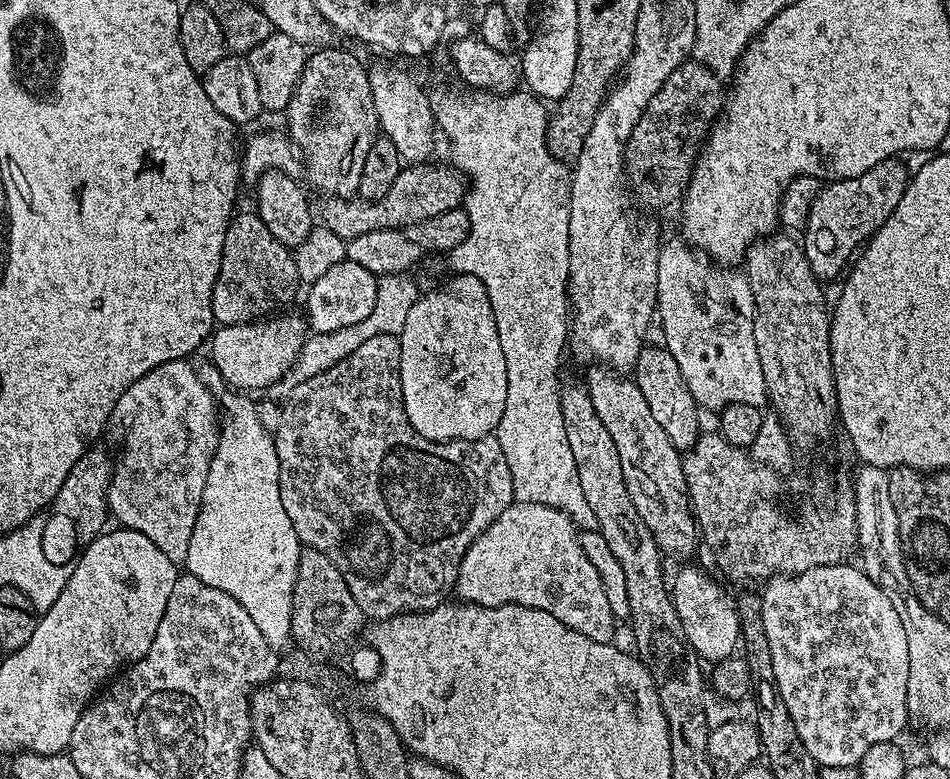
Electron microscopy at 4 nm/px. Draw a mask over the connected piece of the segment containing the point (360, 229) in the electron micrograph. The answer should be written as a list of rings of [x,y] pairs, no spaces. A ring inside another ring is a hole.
[[[413,163],[411,166],[401,167],[398,178],[394,178],[394,186],[390,186],[390,190],[386,190],[386,194],[382,194],[382,198],[377,200],[325,199],[324,209],[321,212],[319,209],[318,212],[319,219],[320,216],[324,219],[321,220],[323,227],[329,228],[338,238],[347,242],[358,238],[358,234],[370,234],[374,230],[409,228],[411,224],[420,224],[423,220],[461,207],[466,195],[465,177],[447,163],[434,163]]]

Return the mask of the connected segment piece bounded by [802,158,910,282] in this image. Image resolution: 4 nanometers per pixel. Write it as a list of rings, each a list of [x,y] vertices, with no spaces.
[[[893,158],[878,162],[878,166],[866,170],[866,174],[858,174],[858,178],[834,180],[821,187],[814,206],[810,208],[810,218],[802,229],[802,247],[817,278],[822,282],[828,282],[828,280],[834,279],[840,271],[843,273],[849,267],[853,257],[884,225],[886,218],[890,218],[890,214],[894,214],[894,206],[898,206],[898,202],[902,202],[902,194],[906,194],[909,179],[907,163],[903,159]]]

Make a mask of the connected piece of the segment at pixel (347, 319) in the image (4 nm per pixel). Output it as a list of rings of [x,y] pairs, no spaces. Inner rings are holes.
[[[345,258],[342,263],[332,266],[307,289],[305,317],[309,329],[320,335],[337,332],[365,321],[374,312],[378,284],[379,279],[372,272],[353,260]]]

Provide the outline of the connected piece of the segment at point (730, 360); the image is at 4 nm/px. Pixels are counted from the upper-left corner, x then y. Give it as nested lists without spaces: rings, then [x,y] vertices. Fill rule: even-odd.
[[[683,239],[667,241],[658,258],[656,302],[659,323],[664,323],[663,347],[674,354],[701,409],[765,403],[768,387],[754,342],[756,306],[743,271],[693,250]]]

